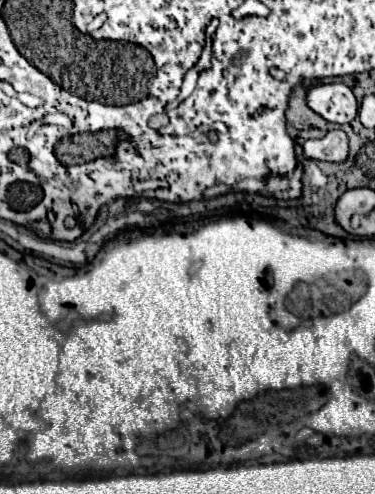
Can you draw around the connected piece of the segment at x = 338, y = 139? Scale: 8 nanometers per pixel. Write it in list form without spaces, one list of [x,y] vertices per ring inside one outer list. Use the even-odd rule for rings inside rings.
[[[331,130],[321,140],[307,140],[303,144],[303,152],[307,158],[313,158],[313,160],[343,162],[343,160],[347,160],[349,140],[343,130]]]

